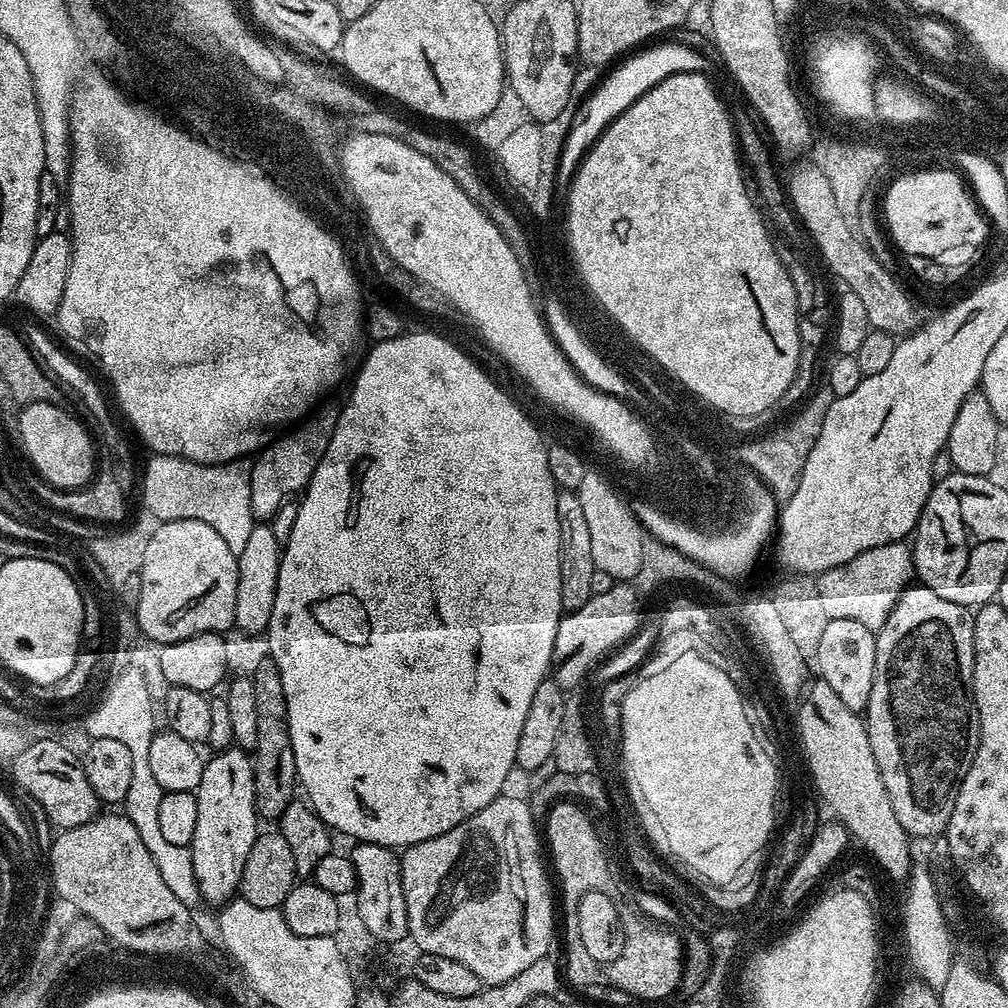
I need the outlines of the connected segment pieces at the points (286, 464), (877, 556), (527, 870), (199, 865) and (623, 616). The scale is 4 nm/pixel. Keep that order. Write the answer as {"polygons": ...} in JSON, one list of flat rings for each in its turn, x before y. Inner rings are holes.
{"polygons":[[[317,407,311,415,299,421,291,430,277,435,267,448,255,453,251,461,250,506,257,521,271,521,271,516,283,506,284,499,287,496,299,497,310,482,322,454,326,454,326,446,334,434,338,415,335,407,333,409,324,407]],[[896,541,871,547,830,571,787,577,788,580,782,581,770,598,793,643,805,654,812,654,829,620,851,618,854,622,861,622,871,632,879,632,913,576,911,547,905,541]],[[498,795,490,806,482,806,478,814,466,818,466,822,458,822,454,830,446,830,438,838,430,838,426,842,409,844,403,849,400,856,400,877,402,878,402,894,406,894,406,918,408,919,408,934,411,943,416,943,420,947,421,953,442,954,442,958,454,958,454,962,462,962,462,966,474,970,478,974,481,985,491,986,510,982,514,974,522,974,522,970,534,966,534,962,545,959,552,948,552,927,557,927,558,920,552,917,552,888,548,885,548,876,544,873,542,859,542,849,538,847,535,836,532,832,531,820,528,819,528,812,525,807,526,802,517,799,506,798]],[[229,746,208,756,202,782,196,787,198,822,190,845,196,889,206,905,223,906,237,895,242,870,258,835,256,791,252,757,243,748]],[[613,583,606,594,591,596,584,606,573,612,565,611,558,622,558,634,554,634,554,679,556,684,565,690,579,689,584,675,591,673,602,658,620,647,618,634,637,629,642,623,638,592,631,583]]]}

